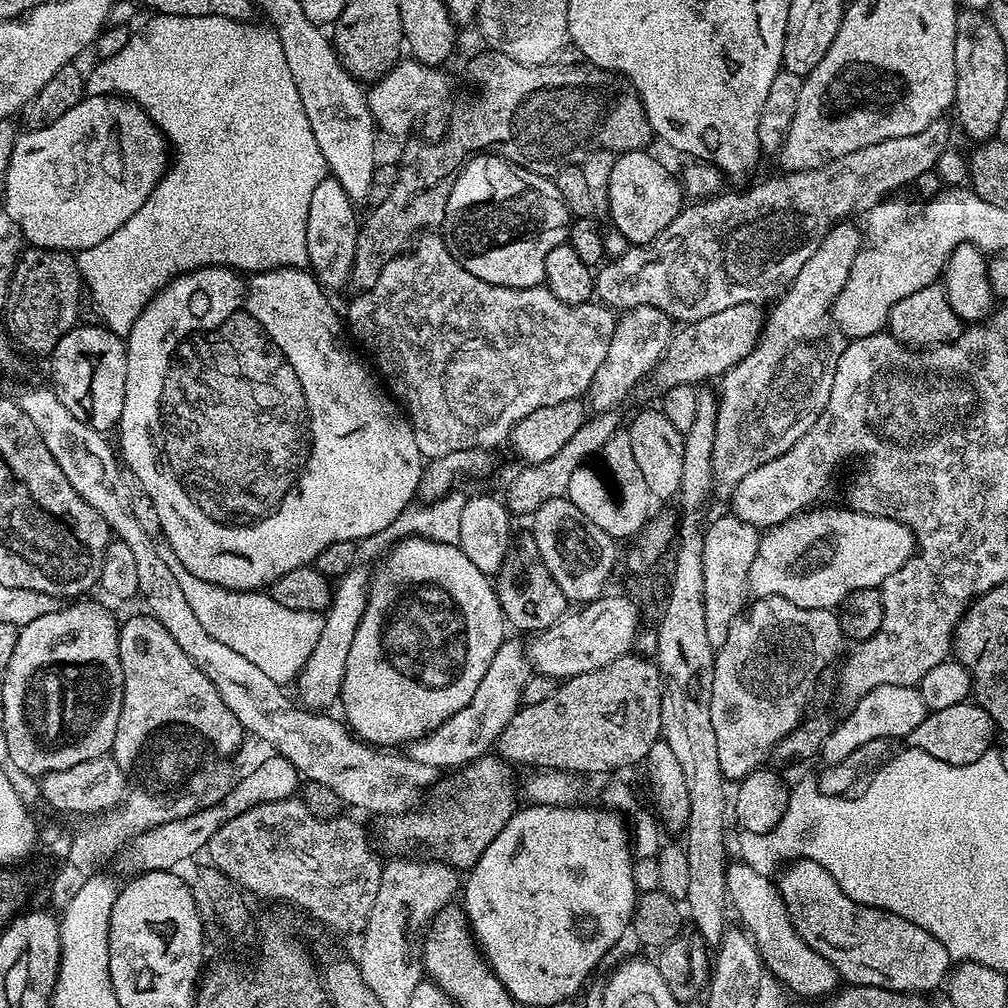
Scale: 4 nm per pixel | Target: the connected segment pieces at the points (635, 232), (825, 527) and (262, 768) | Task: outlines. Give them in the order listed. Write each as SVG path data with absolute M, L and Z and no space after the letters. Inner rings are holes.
M648 150L619 153L614 162L614 170L610 170L607 215L612 216L611 227L615 231L621 232L628 239L629 245L645 244L650 242L650 238L662 234L662 230L666 230L666 226L670 226L670 222L674 222L674 218L686 204L686 196L682 191L681 181L677 177L675 180L671 170L662 161L655 160L650 153L651 151Z
M851 506L820 507L792 516L761 535L758 554L754 554L754 562L750 562L748 575L748 592L753 597L777 596L786 598L786 602L794 602L794 606L836 610L854 590L879 588L917 551L912 531L894 518L855 512Z
M264 760L256 764L240 781L233 783L214 806L199 808L186 818L178 818L174 822L162 822L162 826L154 826L142 834L132 837L123 848L119 849L118 861L128 874L141 872L167 872L175 869L175 864L188 860L196 851L207 849L208 840L230 822L238 814L244 814L259 804L291 800L297 795L302 784L302 777L293 764L276 760Z

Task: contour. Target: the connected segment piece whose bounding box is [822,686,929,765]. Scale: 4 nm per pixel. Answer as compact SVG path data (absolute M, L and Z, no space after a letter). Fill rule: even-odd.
M878 686L870 690L859 700L851 705L848 717L837 723L832 733L826 738L822 760L825 765L836 764L842 758L854 754L854 750L864 748L867 743L876 741L891 741L891 736L907 738L911 732L924 721L929 714L928 707L922 702L919 687L907 688L906 686Z

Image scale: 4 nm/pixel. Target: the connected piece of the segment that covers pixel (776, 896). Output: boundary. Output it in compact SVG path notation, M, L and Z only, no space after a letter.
M741 862L729 863L726 871L729 893L734 894L734 900L736 896L736 908L745 924L743 927L759 948L765 969L771 972L791 995L793 992L792 996L796 998L823 998L835 992L841 983L839 974L834 970L834 966L830 966L830 962L826 962L826 958L822 958L822 954L806 946L796 933L784 899L780 897L779 887L774 886L769 877Z

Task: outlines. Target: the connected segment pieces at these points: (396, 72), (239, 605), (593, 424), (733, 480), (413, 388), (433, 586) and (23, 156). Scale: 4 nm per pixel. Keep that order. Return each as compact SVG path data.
M411 58L401 59L380 80L367 89L368 105L372 119L381 133L388 136L404 136L423 116L436 112L448 100L452 88L448 76L439 67L422 64Z
M165 540L156 545L162 562L173 572L190 610L198 617L198 622L208 634L223 642L238 654L245 655L254 666L259 667L281 686L291 685L299 676L306 662L311 658L314 647L321 636L323 617L317 612L289 610L273 600L270 594L259 591L238 592L204 582L191 574L178 559L172 547Z
M619 411L597 412L585 419L574 438L570 438L570 442L566 442L566 446L562 446L562 450L558 450L558 454L554 454L554 458L550 458L541 464L529 464L521 467L521 472L513 478L508 484L508 496L506 495L506 507L513 517L524 516L531 517L533 512L538 510L538 506L542 502L546 502L555 496L563 496L570 486L570 478L574 475L574 470L585 467L589 463L588 460L595 457L606 446L606 442L610 442L610 438L614 438L614 434L621 431Z
M841 222L835 224L826 234L826 238L822 240L818 246L818 250L814 254L810 254L810 258L802 266L802 270L798 270L798 274L788 285L786 291L775 301L776 306L767 313L764 321L764 328L760 332L760 340L756 344L756 348L750 350L750 354L746 354L746 358L742 358L742 362L738 362L730 371L719 377L718 384L718 422L714 430L714 458L712 459L712 475L715 483L720 484L725 490L731 490L738 486L738 482L742 482L742 478L746 478L746 474L750 474L750 470L758 470L758 466L762 466L766 462L770 462L774 458L778 458L782 454L786 454L786 450L790 450L790 446L794 446L794 442L798 442L798 438L802 438L802 434L806 434L814 426L814 422L818 422L818 418L822 418L822 410L826 410L826 402L830 402L830 386L834 386L834 370L838 370L838 358L842 358L844 353L844 345L846 338L840 333L832 317L832 303L838 298L838 294L845 286L846 278L850 272L850 266L856 257L856 251L860 249L862 243L862 232L858 227L855 228L852 222Z
M424 234L400 255L393 256L390 263L378 274L378 282L374 282L374 286L363 289L349 302L346 328L351 335L353 332L360 339L359 347L376 359L375 371L382 377L387 391L402 405L414 430L414 442L418 442L418 450L424 455L425 461L430 461L471 448L495 449L495 444L500 444L503 440L505 443L511 437L512 427L522 422L526 414L534 414L534 410L542 410L546 406L558 406L558 402L581 399L591 389L592 379L598 374L598 366L602 366L606 358L608 339L614 334L616 321L613 309L596 302L567 304L554 298L547 286L507 288L482 282L482 278L474 278L474 274L463 268L454 258L454 254L450 254L443 235Z
M404 538L397 544L400 545L389 554L384 569L377 576L375 573L371 577L366 614L362 616L362 622L358 624L358 634L354 634L354 643L350 646L350 654L346 658L346 674L339 699L339 703L344 704L345 717L343 716L343 719L347 727L359 739L373 746L400 746L396 744L407 746L414 740L428 736L438 726L442 726L442 722L458 714L458 710L462 710L466 702L474 698L474 690L478 690L478 682L482 682L486 670L490 670L490 662L494 654L498 654L498 646L502 646L502 642L506 639L504 611L496 596L493 581L486 574L482 574L482 570L478 570L478 566L474 566L474 562L466 558L466 554L462 554L459 546L419 538Z
M116 94L85 95L74 110L58 122L17 135L10 154L12 192L32 192L32 232L88 232L88 248L98 246L150 198L154 186L168 171L170 145L154 121L127 98Z

